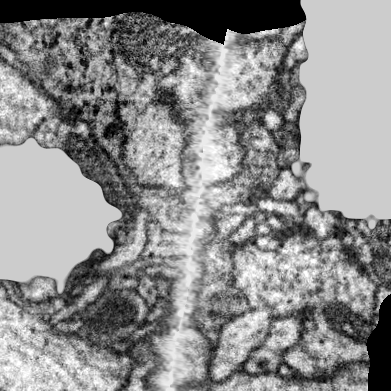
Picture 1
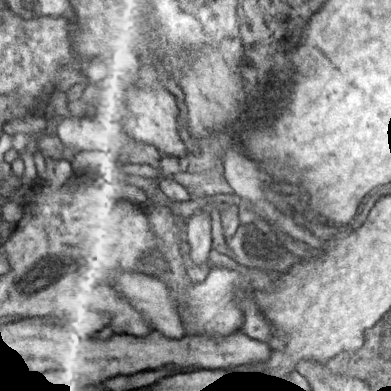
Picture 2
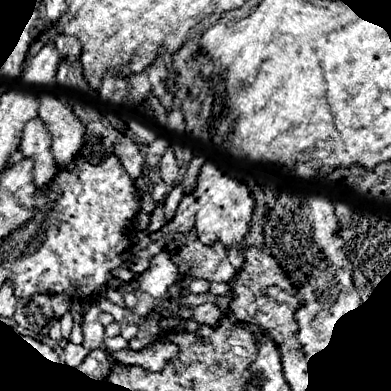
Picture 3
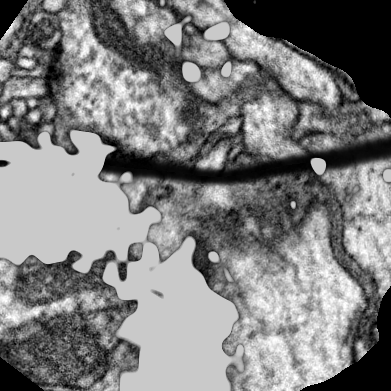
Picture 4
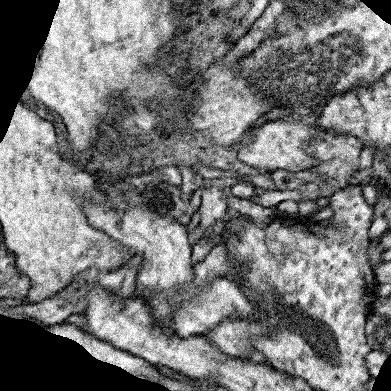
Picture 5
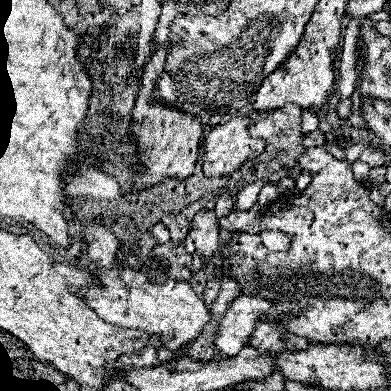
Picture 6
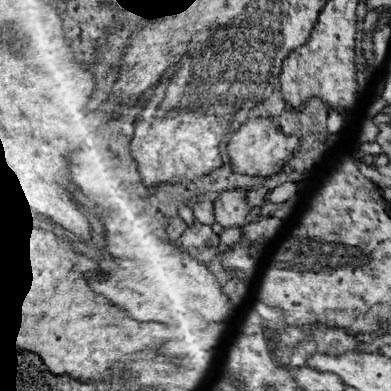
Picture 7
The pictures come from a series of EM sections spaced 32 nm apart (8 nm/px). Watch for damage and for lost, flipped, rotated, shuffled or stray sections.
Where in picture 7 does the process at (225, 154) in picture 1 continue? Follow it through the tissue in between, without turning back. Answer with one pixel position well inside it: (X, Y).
(260, 151)

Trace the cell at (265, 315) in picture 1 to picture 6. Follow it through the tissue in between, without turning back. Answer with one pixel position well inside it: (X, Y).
(236, 329)

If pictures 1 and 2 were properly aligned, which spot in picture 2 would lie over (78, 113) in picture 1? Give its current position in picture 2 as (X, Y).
(279, 43)

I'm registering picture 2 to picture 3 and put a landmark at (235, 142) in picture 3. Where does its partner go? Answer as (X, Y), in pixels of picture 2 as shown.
(280, 148)

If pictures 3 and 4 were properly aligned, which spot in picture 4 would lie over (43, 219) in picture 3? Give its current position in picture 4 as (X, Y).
(124, 43)

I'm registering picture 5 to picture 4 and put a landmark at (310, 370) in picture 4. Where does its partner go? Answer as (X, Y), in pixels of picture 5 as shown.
(73, 13)

